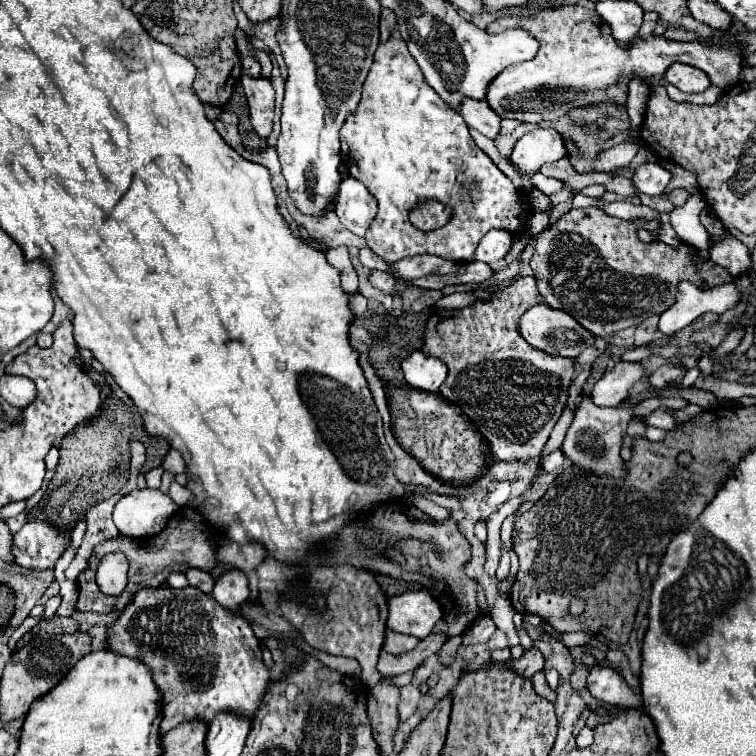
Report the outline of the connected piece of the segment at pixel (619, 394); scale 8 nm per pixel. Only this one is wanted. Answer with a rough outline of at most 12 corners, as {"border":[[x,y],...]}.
{"border":[[621,361],[593,385],[597,407],[619,407],[641,379],[639,363]]}

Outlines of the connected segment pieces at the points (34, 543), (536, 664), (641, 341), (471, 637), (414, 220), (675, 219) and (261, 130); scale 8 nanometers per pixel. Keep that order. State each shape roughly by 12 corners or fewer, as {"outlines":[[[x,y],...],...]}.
{"outlines":[[[29,521],[13,537],[15,563],[55,569],[71,533]],[[527,649],[507,665],[531,679],[545,659],[537,649]],[[637,326],[635,346],[665,337],[658,329]],[[479,617],[462,635],[462,644],[475,645],[493,635],[493,619]],[[421,201],[409,221],[421,231],[443,227],[453,217],[449,205]],[[695,193],[669,219],[679,237],[697,249],[709,247],[699,221],[705,207]],[[243,77],[251,123],[259,137],[273,129],[271,81]]]}

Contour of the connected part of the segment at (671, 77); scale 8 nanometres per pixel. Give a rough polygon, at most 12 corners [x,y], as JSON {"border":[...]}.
{"border":[[669,65],[665,79],[683,93],[701,93],[711,85],[701,69]]}

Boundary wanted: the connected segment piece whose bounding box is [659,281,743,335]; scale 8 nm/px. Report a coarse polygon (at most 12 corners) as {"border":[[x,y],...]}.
{"border":[[681,281],[659,329],[673,335],[707,311],[721,315],[741,301],[733,281],[701,291]]}

